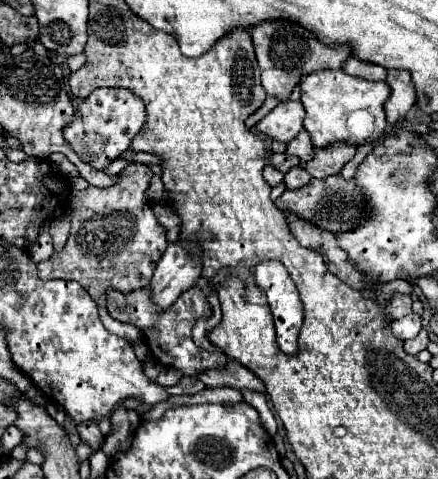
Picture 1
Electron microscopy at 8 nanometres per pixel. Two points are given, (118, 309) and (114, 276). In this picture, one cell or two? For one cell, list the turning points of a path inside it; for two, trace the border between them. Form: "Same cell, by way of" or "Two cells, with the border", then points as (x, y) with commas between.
Two cells, with the border (139, 328), (130, 323), (121, 323), (121, 321), (117, 321), (109, 315), (107, 291), (115, 290), (121, 293), (130, 293), (144, 288)

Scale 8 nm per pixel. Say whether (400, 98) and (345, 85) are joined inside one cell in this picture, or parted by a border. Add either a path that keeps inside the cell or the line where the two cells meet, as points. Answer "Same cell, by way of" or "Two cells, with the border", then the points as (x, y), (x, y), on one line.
Two cells, with the border (386, 81), (387, 85), (389, 85), (390, 87), (390, 97), (384, 106), (388, 126)

